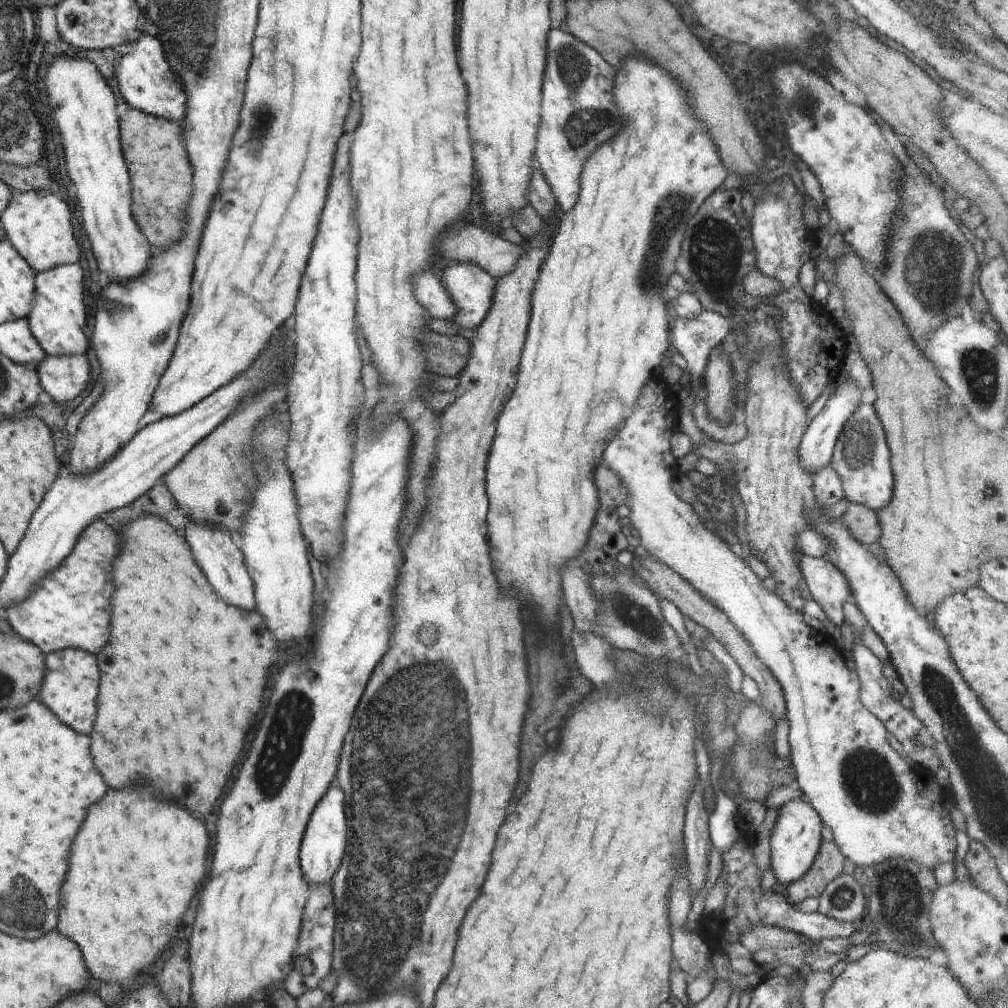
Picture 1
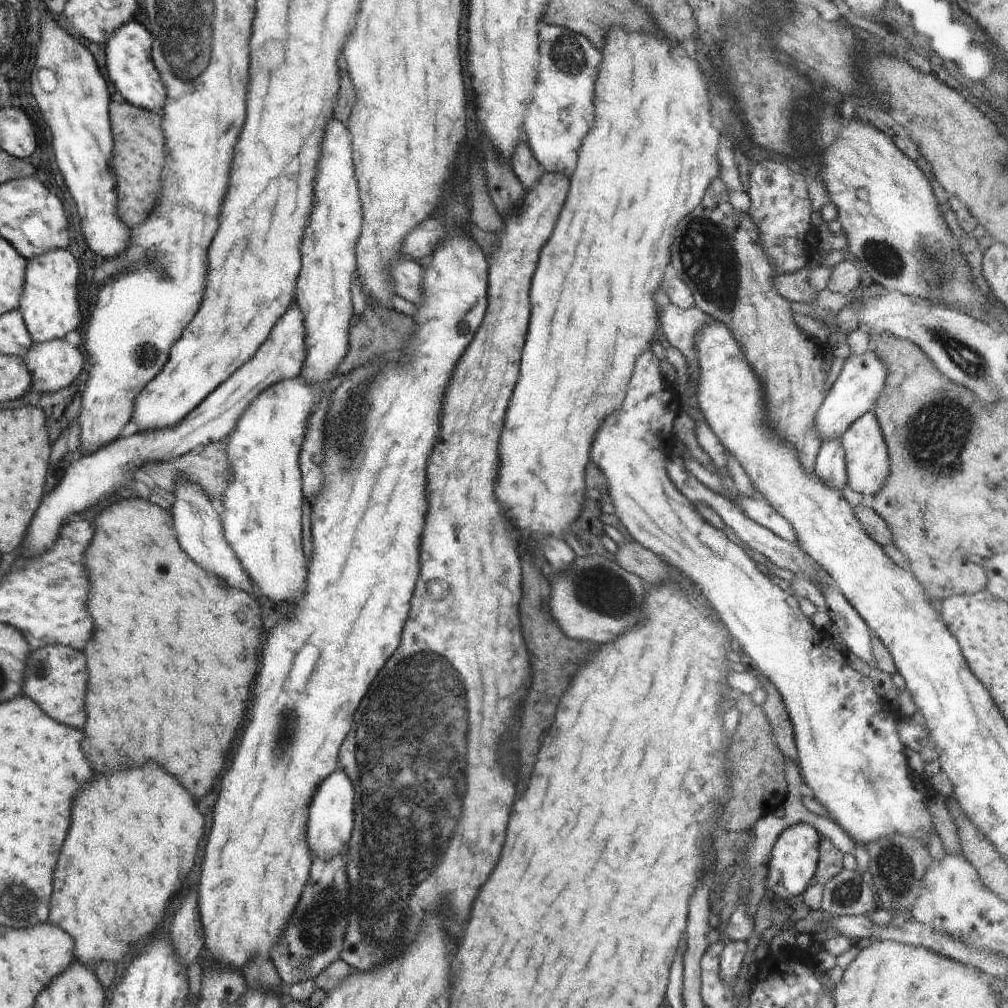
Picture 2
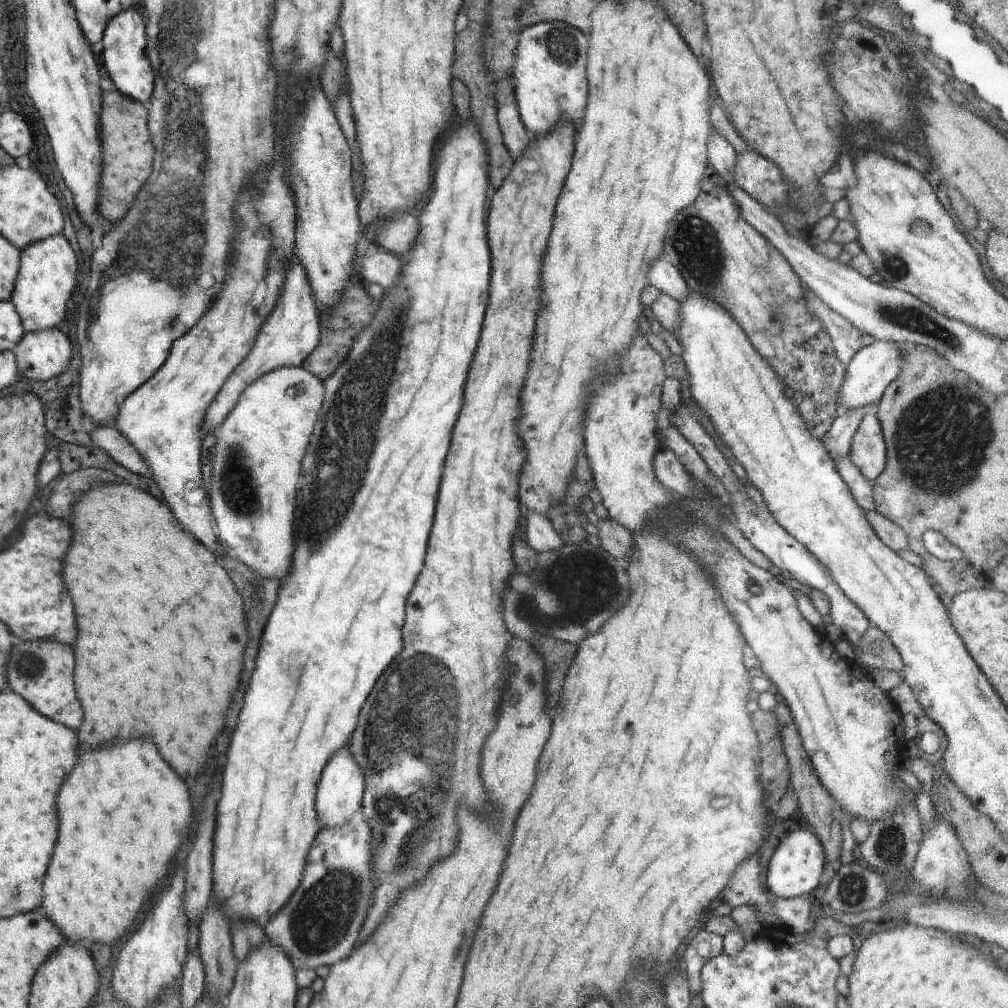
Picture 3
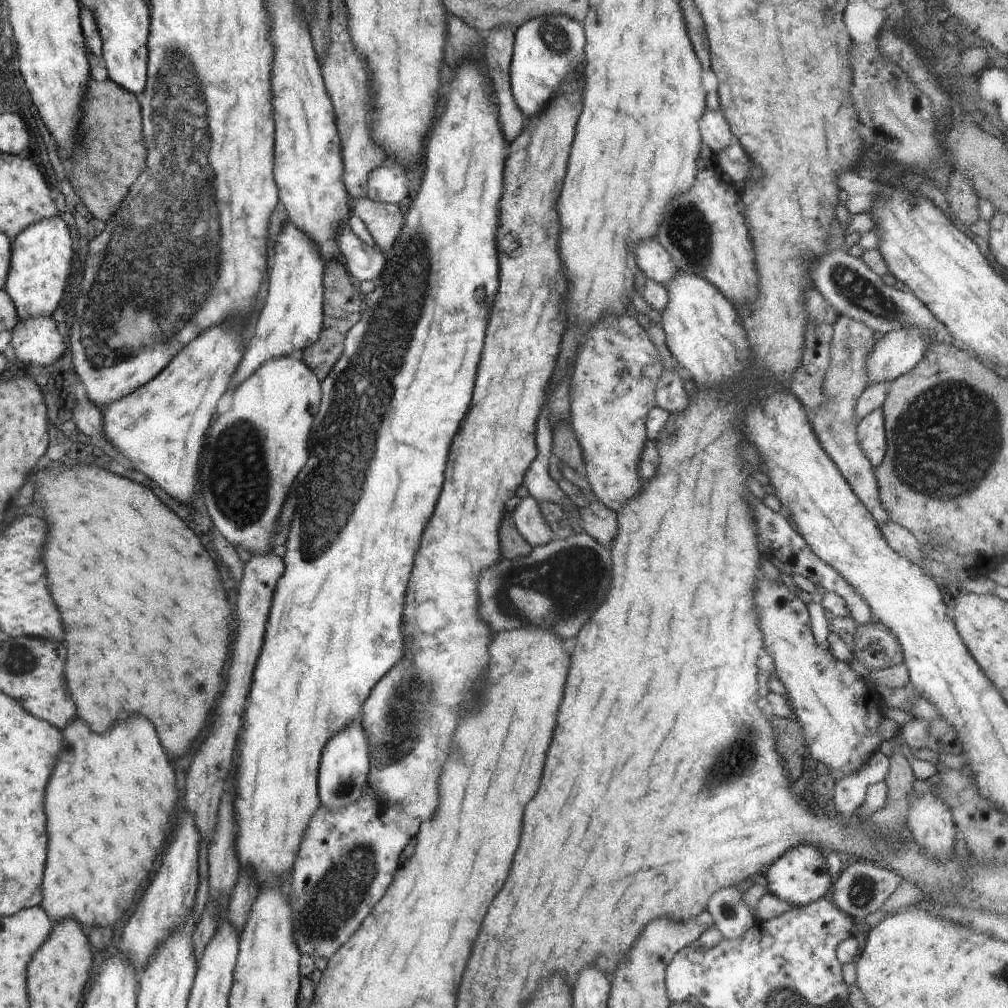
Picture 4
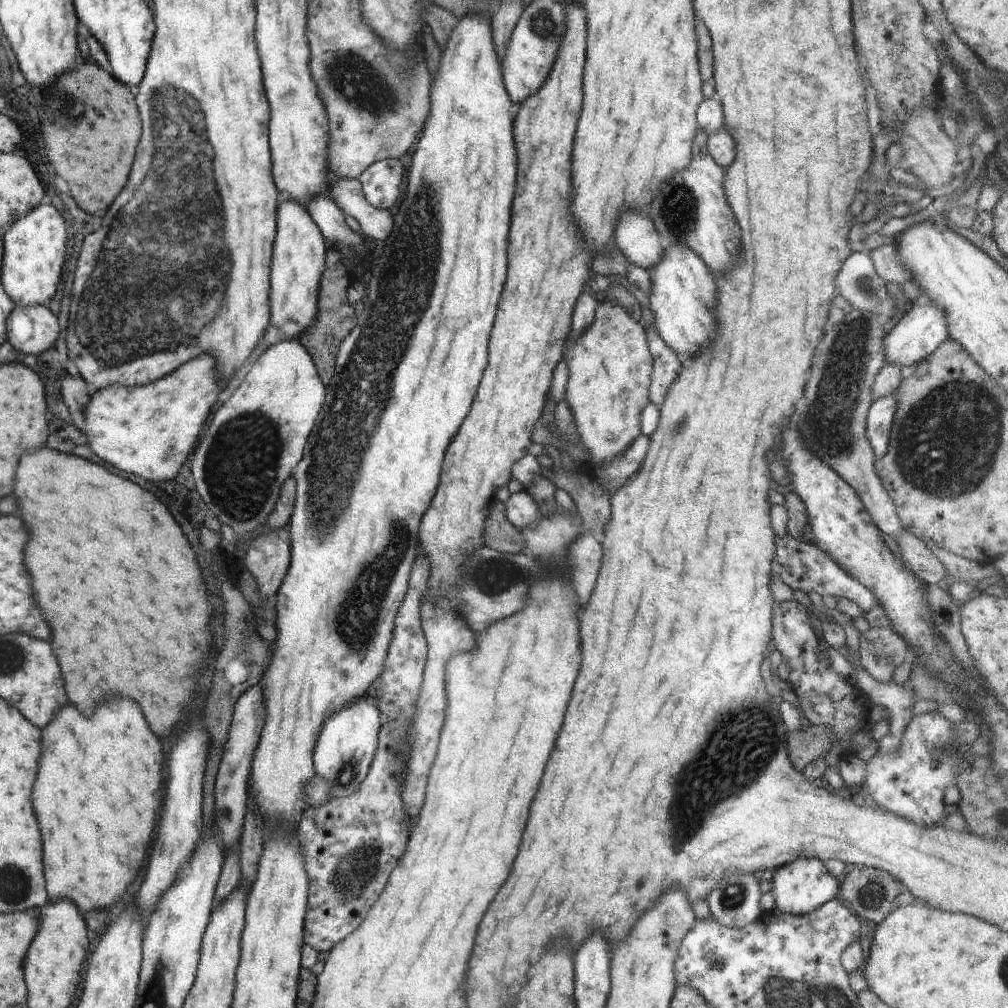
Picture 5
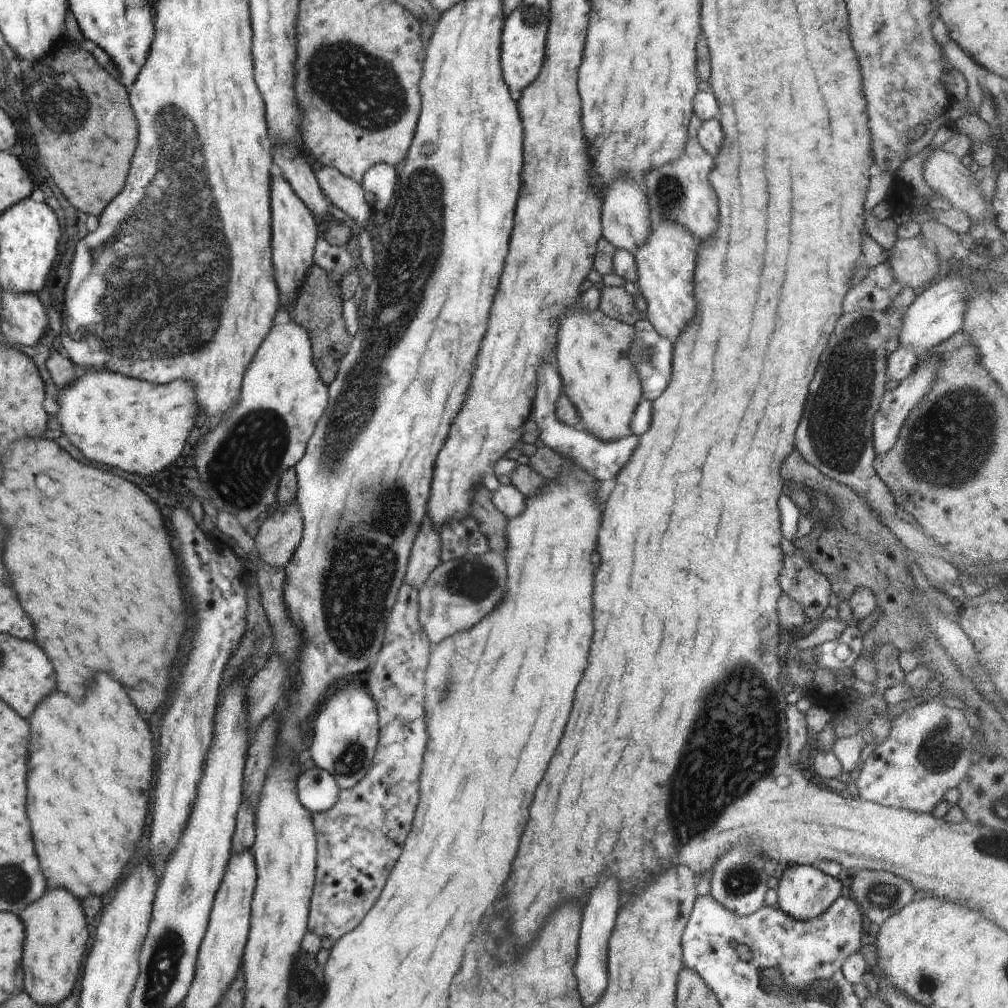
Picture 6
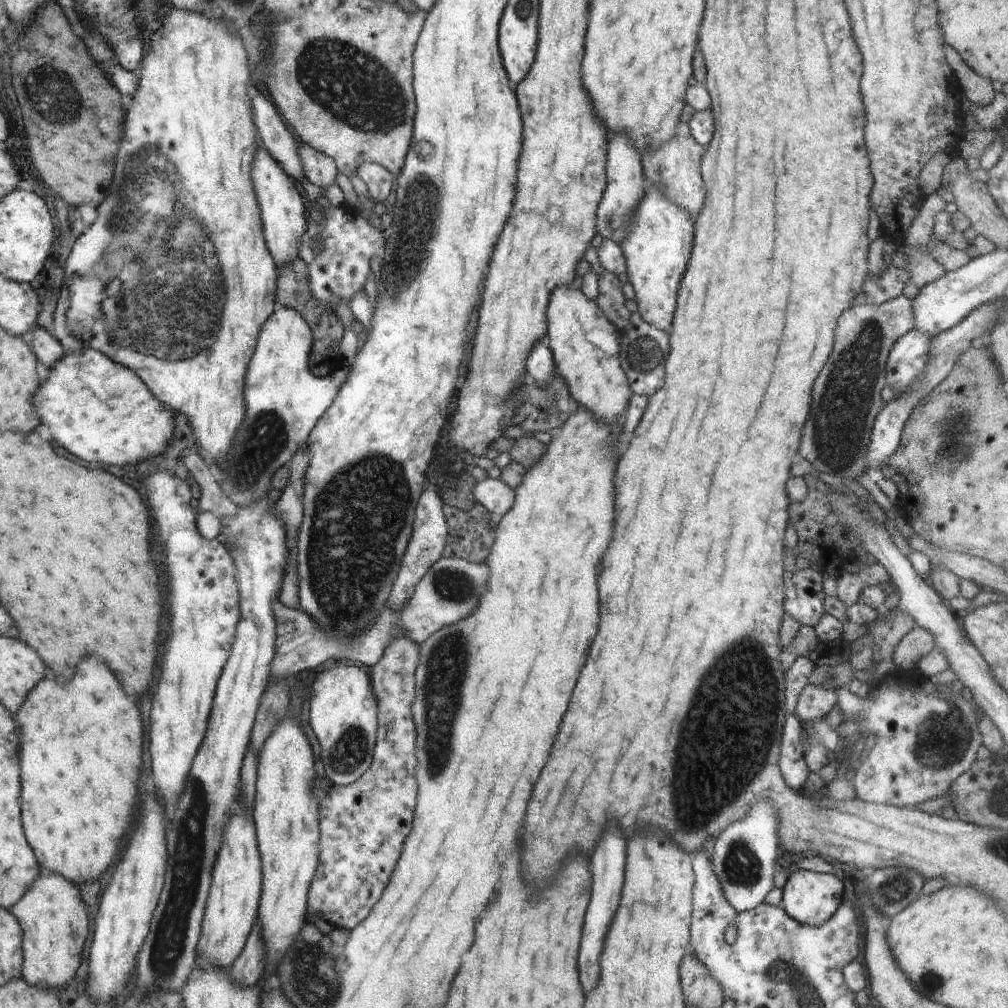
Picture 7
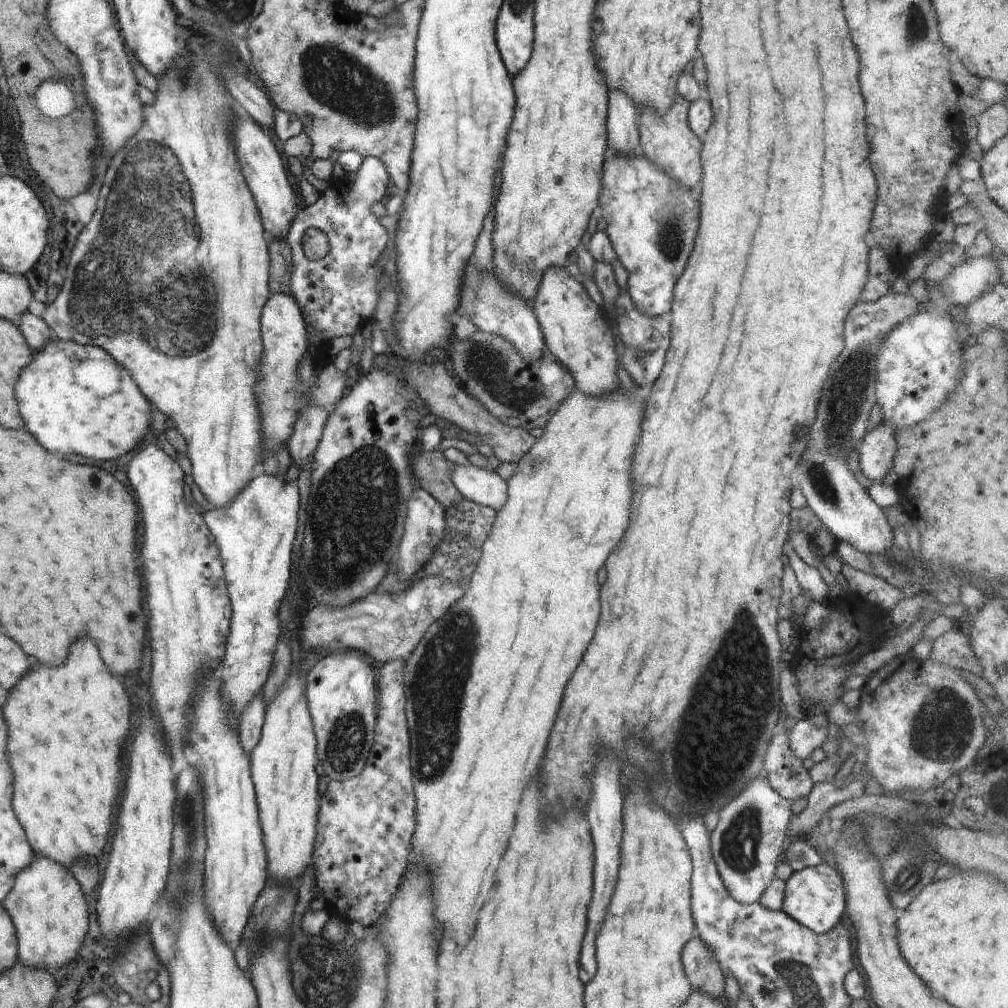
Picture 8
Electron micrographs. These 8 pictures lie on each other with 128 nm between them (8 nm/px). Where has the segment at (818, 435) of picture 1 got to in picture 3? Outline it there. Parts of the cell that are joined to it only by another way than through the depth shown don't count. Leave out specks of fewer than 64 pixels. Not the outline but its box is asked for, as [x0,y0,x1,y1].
[836,341,902,414]

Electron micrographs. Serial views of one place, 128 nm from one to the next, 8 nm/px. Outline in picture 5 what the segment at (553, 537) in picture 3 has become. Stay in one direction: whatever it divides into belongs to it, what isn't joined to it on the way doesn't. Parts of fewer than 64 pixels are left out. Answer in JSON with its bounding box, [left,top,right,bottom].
[504,490,543,531]

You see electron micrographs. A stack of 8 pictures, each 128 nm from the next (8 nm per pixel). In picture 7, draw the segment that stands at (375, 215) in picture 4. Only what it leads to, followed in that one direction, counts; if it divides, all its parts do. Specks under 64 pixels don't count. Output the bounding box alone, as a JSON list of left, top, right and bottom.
[298,142,338,188]

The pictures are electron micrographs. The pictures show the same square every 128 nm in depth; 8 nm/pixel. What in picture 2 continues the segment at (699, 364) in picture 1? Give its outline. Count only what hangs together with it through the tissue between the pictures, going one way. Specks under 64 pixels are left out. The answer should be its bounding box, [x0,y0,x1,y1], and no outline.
[659,303,728,470]

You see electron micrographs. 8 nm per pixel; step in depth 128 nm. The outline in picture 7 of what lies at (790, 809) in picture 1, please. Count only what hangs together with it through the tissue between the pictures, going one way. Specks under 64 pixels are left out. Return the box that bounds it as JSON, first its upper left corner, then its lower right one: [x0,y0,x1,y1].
[782,870,844,926]

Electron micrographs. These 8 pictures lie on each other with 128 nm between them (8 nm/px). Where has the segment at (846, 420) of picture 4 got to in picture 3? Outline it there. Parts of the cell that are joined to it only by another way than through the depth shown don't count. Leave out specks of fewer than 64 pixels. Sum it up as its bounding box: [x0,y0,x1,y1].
[802,284,875,512]

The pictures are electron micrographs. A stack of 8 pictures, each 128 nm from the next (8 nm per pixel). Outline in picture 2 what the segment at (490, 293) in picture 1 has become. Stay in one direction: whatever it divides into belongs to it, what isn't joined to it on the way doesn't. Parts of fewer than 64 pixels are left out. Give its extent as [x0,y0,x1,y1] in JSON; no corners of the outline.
[198,178,489,973]

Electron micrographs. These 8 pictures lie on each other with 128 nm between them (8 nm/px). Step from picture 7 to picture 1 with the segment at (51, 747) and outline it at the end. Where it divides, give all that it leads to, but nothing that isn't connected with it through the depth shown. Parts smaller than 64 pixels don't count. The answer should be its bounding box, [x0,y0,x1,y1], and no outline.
[58,788,208,984]

